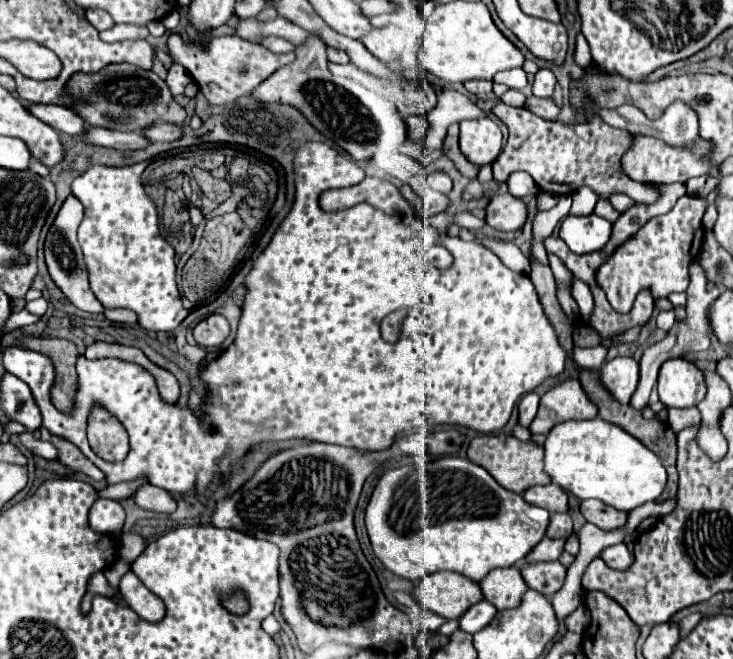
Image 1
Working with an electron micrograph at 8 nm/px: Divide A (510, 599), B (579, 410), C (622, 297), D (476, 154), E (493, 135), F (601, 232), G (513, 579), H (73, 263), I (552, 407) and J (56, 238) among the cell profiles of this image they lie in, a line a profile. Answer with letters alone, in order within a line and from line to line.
A G
B I
C
D E
F
H J

